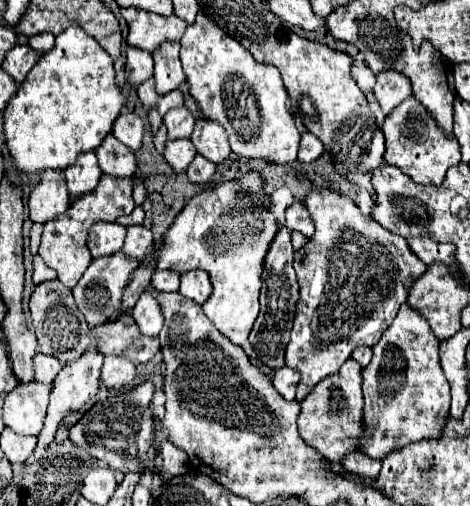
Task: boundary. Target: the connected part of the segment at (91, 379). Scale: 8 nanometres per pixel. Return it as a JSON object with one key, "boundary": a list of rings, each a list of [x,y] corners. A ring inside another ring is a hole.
{"boundary":[[[87,350],[87,354],[83,354],[83,358],[67,364],[55,378],[53,382],[53,390],[51,390],[51,402],[49,402],[49,410],[47,410],[47,418],[43,424],[43,430],[39,434],[39,442],[37,442],[37,450],[33,454],[33,458],[41,458],[45,446],[53,440],[59,422],[73,410],[83,408],[95,394],[97,394],[97,382],[99,382],[99,370],[103,364],[103,356],[97,350]]]}

